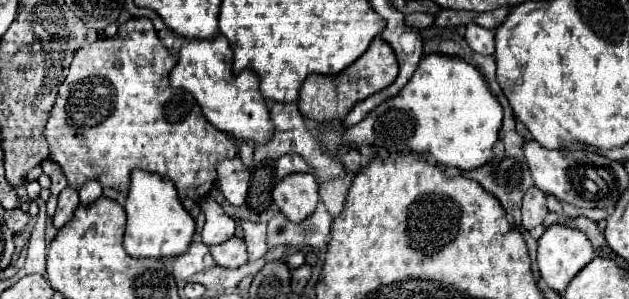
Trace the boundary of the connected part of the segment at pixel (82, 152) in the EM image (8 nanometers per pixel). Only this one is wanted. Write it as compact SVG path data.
M131 18L127 24L119 26L113 38L103 36L77 50L69 76L59 86L57 102L45 128L45 138L51 146L51 160L63 168L69 186L81 188L87 180L99 180L103 188L109 186L127 192L131 172L143 168L167 176L175 184L181 200L189 196L191 200L201 200L213 188L217 178L215 164L223 158L235 156L237 146L225 132L219 132L205 120L199 104L189 92L171 88L169 74L177 60L179 56L165 48L147 18Z

